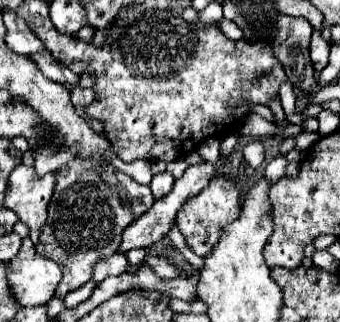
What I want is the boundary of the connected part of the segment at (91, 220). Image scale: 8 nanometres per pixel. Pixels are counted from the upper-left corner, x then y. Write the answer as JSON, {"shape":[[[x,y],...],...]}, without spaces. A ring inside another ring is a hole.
{"shape":[[[91,159],[69,161],[65,167],[57,171],[47,223],[41,227],[39,243],[35,249],[39,255],[53,259],[63,271],[63,279],[55,289],[55,297],[59,299],[85,285],[93,277],[93,265],[117,253],[123,229],[153,205],[153,195],[149,187],[139,185],[121,171],[115,171],[115,177],[125,189],[125,193],[135,195],[135,199],[129,199],[125,203],[119,197],[119,191],[109,187],[101,179],[101,171],[93,167]]]}

